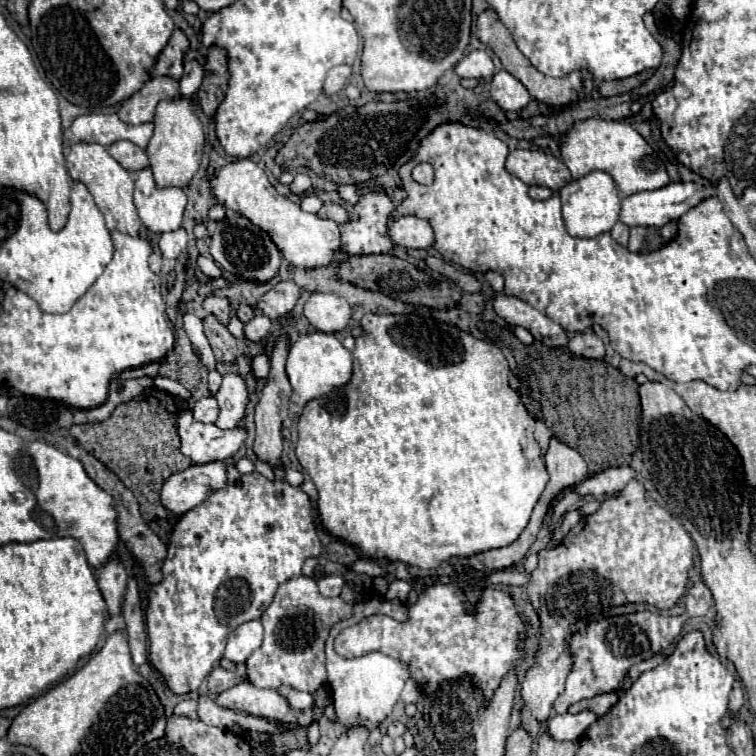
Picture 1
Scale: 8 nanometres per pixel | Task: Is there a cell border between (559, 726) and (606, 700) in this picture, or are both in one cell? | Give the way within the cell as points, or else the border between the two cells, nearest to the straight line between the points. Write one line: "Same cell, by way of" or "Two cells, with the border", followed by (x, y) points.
Two cells, with the border (567, 712), (574, 714), (579, 713), (584, 709), (591, 709), (596, 714), (597, 718)

